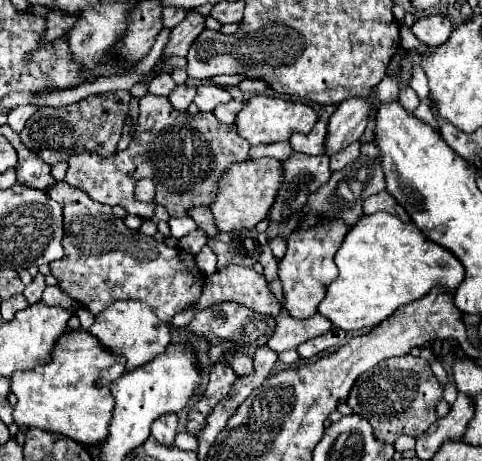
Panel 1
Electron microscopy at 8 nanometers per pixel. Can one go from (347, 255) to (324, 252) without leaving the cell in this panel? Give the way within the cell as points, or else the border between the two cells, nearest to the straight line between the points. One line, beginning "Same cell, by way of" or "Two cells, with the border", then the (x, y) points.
Two cells, with the border (318, 313), (318, 304), (325, 298), (328, 286), (338, 277), (339, 270), (335, 263), (335, 255), (344, 243), (344, 238), (348, 235), (351, 227)

